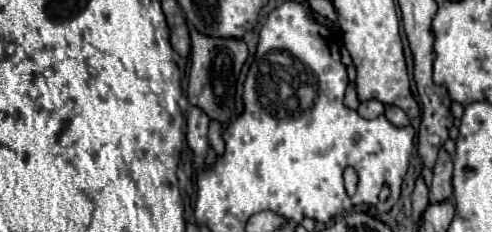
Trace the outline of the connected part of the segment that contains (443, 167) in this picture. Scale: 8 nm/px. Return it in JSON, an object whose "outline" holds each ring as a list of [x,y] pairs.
{"outline":[[[440,149],[434,165],[430,201],[440,203],[440,201],[448,201],[450,197],[452,197],[452,159],[444,149]]]}

